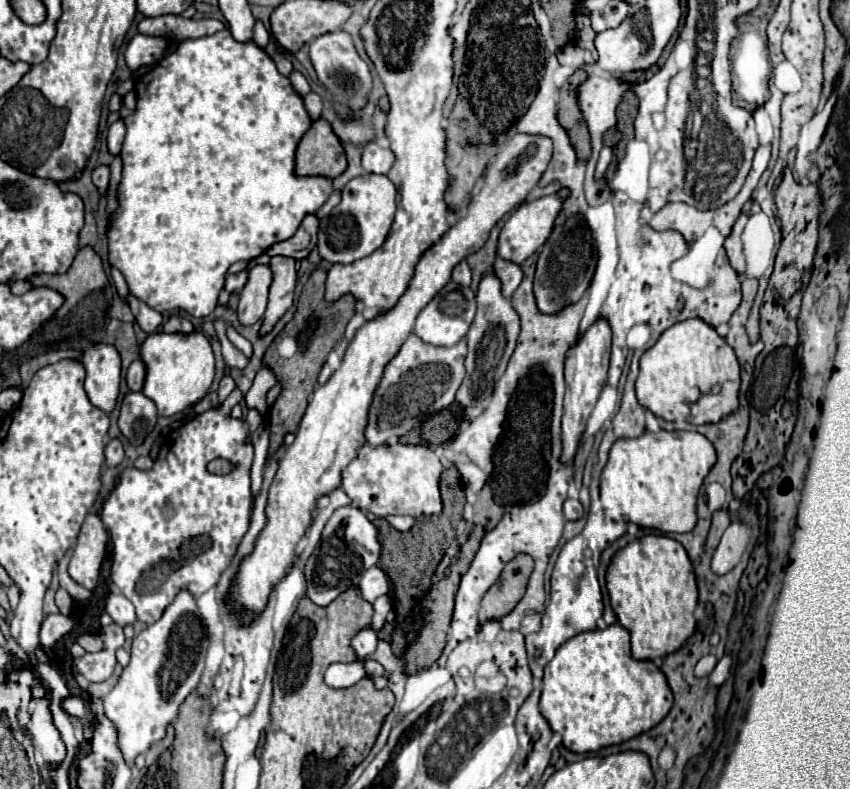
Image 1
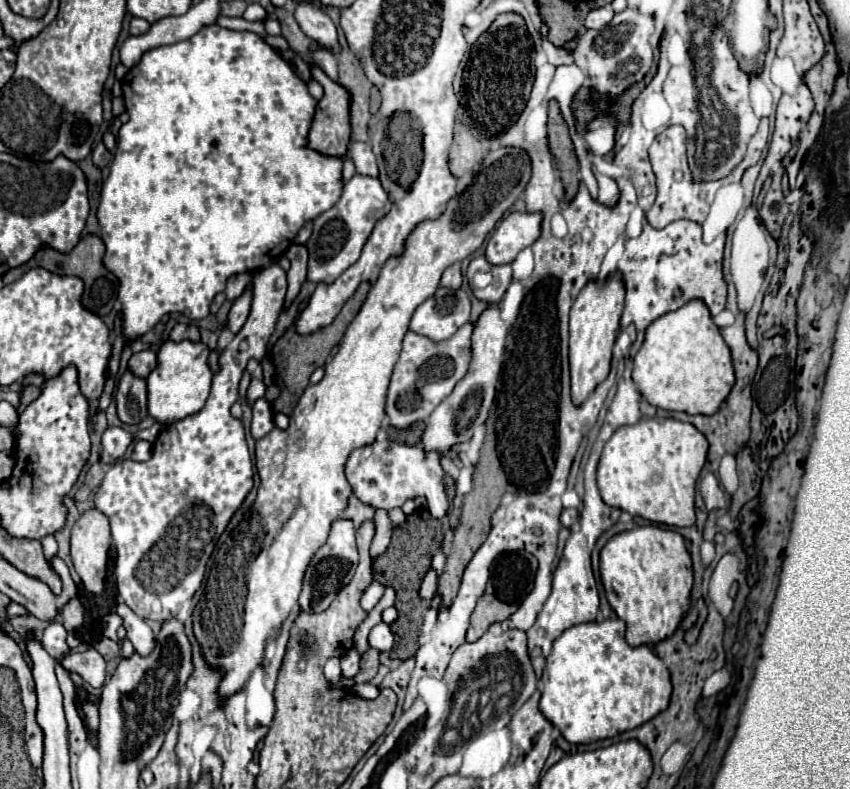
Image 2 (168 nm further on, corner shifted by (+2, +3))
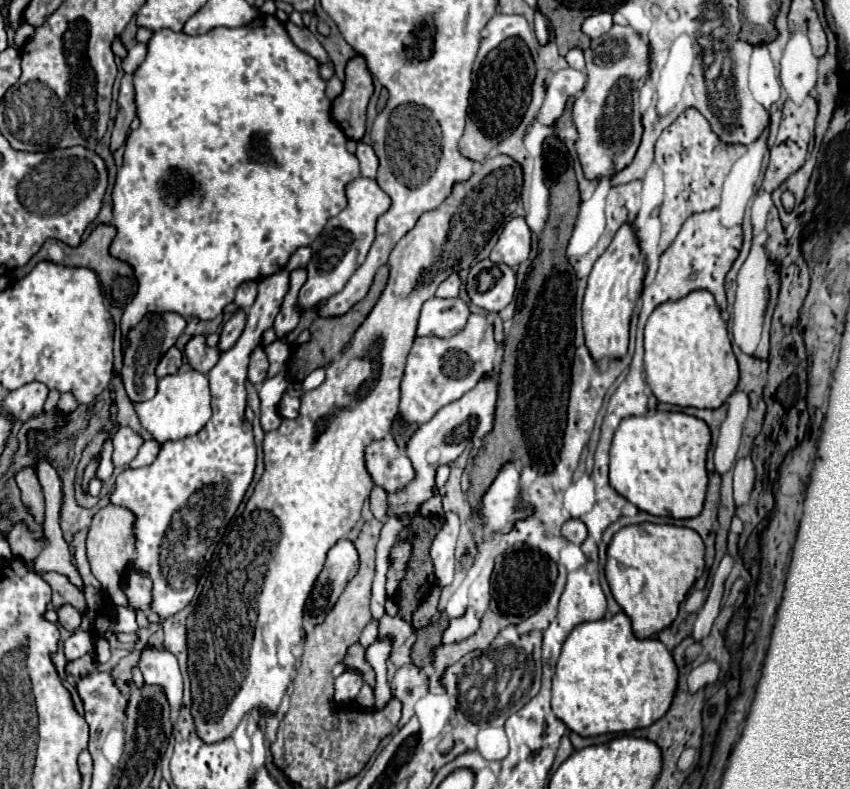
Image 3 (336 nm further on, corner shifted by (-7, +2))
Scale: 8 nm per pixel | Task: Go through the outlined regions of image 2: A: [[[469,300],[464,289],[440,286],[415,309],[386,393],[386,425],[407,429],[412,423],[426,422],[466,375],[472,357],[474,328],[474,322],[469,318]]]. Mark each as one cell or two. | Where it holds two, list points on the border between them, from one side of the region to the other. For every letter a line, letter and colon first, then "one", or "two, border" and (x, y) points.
A: two, border (469, 322), (465, 322), (445, 340), (433, 341), (423, 334), (409, 330)

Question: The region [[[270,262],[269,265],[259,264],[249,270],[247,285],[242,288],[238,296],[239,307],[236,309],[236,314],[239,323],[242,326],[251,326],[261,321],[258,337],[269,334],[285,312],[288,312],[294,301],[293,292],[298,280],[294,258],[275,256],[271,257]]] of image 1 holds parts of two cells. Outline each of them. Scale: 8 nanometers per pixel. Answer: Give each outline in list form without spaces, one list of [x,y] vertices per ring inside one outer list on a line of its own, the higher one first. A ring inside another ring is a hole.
[[[275,256],[271,257],[270,262],[272,282],[269,285],[266,310],[261,317],[261,326],[258,327],[258,337],[269,334],[285,312],[288,312],[294,301],[293,292],[298,280],[294,258]]]
[[[259,264],[249,270],[247,285],[239,293],[239,307],[236,309],[242,326],[251,326],[261,321],[268,303],[271,282],[269,265]]]

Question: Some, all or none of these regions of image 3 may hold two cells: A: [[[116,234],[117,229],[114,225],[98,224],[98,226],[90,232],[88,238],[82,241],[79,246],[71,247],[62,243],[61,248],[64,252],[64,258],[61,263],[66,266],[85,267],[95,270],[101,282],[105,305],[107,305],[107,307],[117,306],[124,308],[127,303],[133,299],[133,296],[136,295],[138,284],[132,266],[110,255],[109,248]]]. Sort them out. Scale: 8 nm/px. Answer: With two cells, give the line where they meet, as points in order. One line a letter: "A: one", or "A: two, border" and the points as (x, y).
A: one

